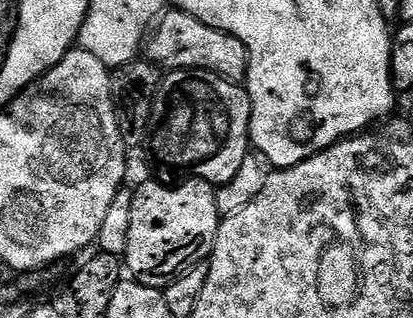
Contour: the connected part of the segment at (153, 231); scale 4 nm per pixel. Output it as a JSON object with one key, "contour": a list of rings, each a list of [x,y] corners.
{"contour":[[[184,180],[181,186],[144,182],[135,187],[130,208],[130,240],[122,256],[133,279],[155,290],[164,290],[199,262],[212,257],[222,221],[216,207],[216,190],[208,182]]]}

